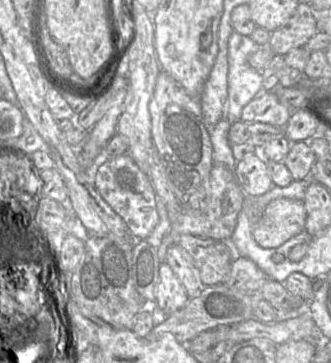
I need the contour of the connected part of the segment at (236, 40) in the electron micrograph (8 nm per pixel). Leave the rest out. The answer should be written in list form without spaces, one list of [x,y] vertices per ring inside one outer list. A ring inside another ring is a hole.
[[[233,31],[228,41],[228,121],[240,120],[243,107],[262,89],[262,74],[252,68],[248,57],[260,49],[249,36]]]

